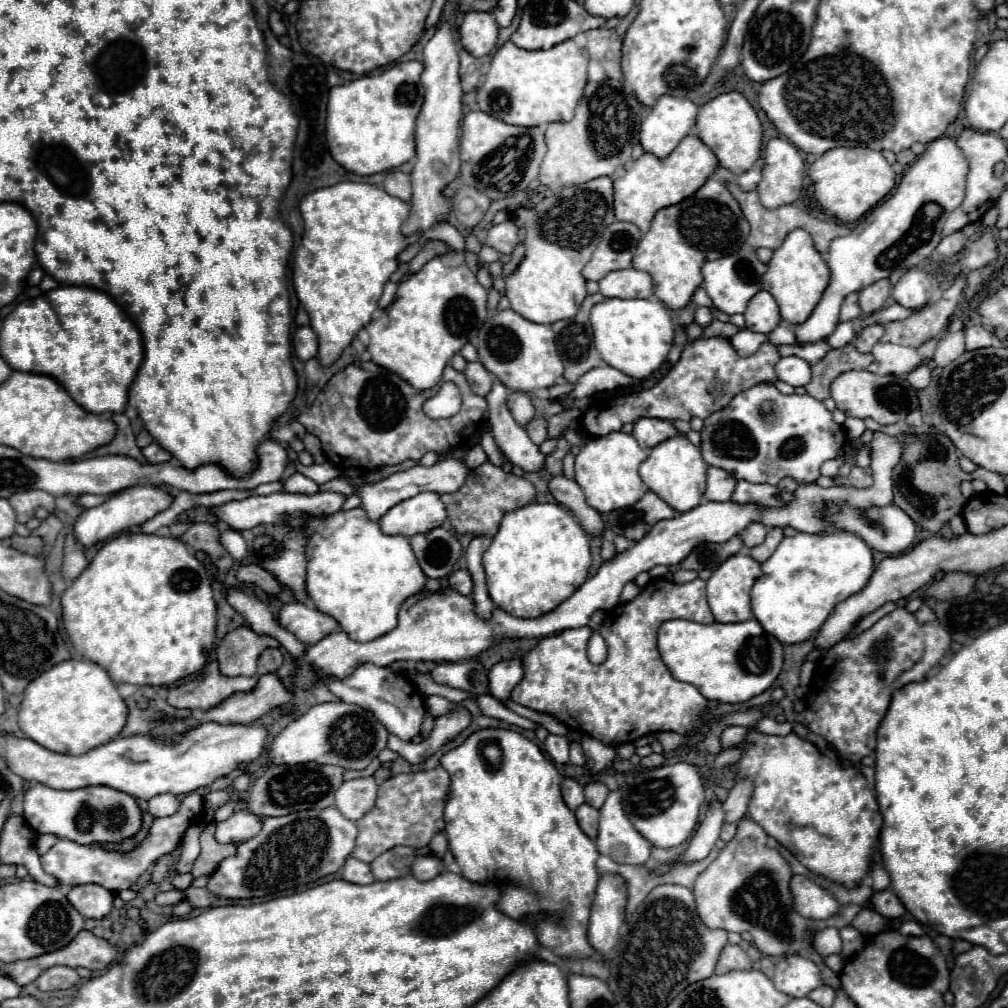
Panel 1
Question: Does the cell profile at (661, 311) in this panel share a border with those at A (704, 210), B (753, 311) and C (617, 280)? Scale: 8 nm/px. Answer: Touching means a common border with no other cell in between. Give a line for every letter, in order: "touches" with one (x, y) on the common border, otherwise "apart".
A: touches (663, 303)
B: apart
C: touches (629, 298)

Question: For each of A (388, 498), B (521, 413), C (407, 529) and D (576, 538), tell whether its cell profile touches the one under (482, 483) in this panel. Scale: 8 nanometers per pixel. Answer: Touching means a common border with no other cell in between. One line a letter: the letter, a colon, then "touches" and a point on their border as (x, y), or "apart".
A: touches (456, 489)
B: apart
C: touches (443, 505)
D: touches (510, 511)

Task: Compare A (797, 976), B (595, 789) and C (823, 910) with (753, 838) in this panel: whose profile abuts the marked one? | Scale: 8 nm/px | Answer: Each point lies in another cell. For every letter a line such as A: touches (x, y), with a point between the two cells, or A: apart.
A: touches (794, 953)
B: apart
C: touches (792, 900)

